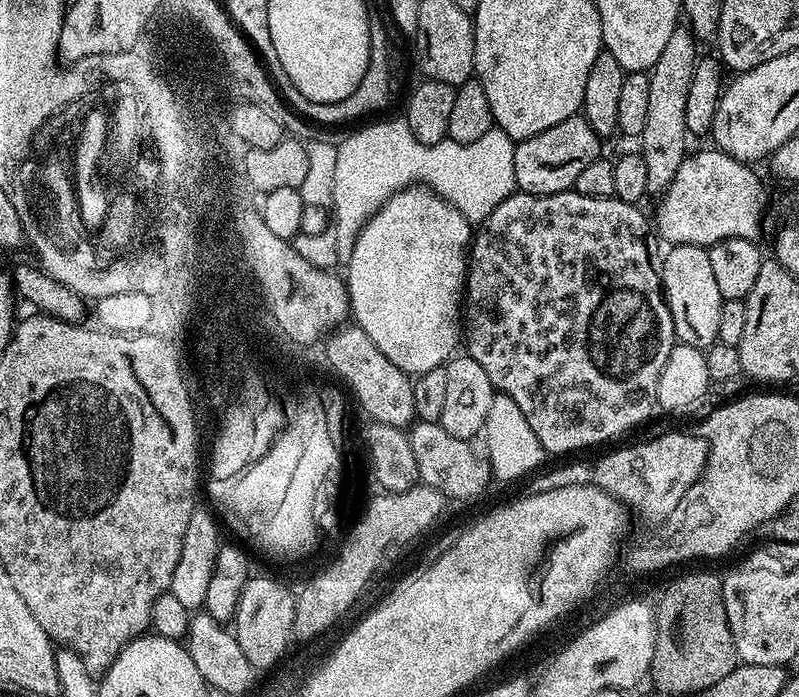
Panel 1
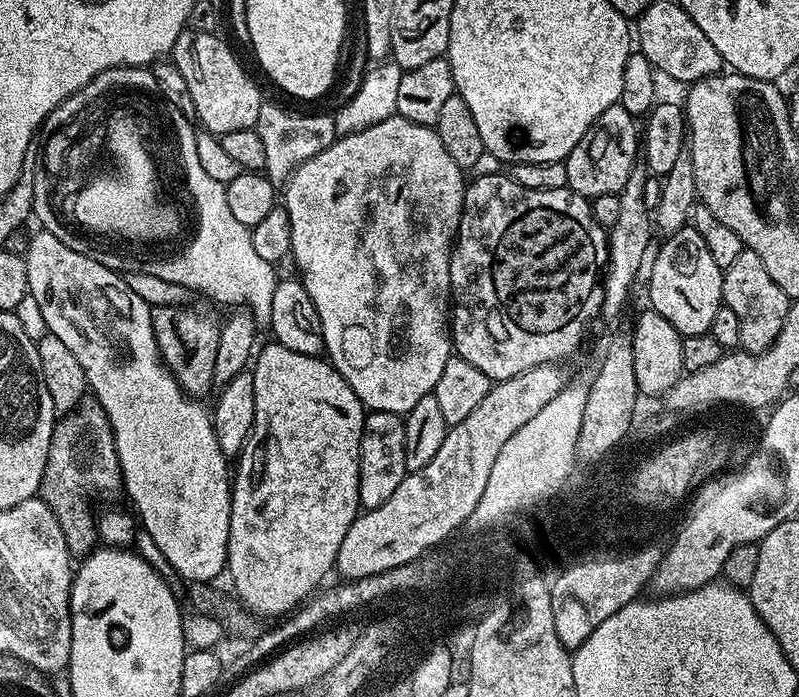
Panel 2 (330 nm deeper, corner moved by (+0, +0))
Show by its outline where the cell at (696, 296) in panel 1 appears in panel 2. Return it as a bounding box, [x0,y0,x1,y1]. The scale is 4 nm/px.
[648,227,724,337]

